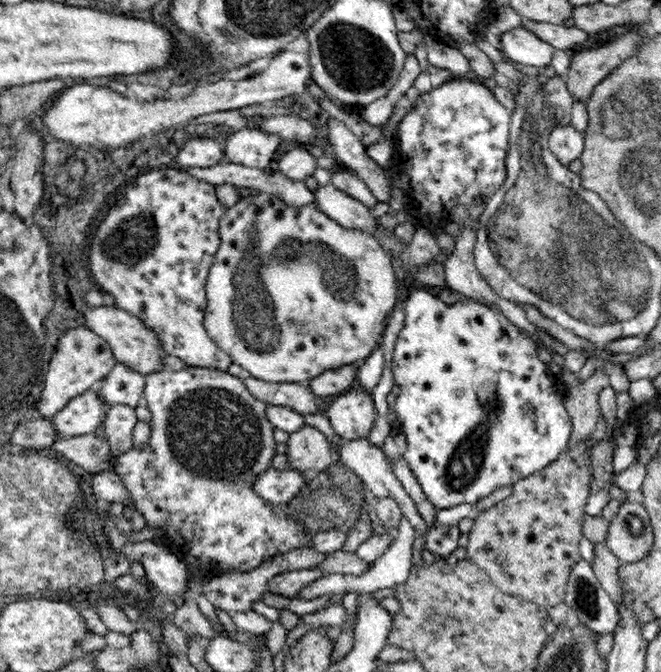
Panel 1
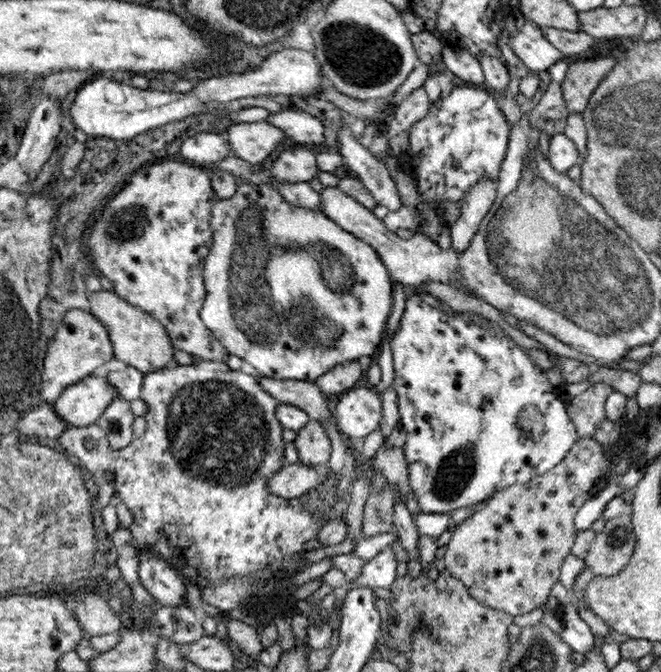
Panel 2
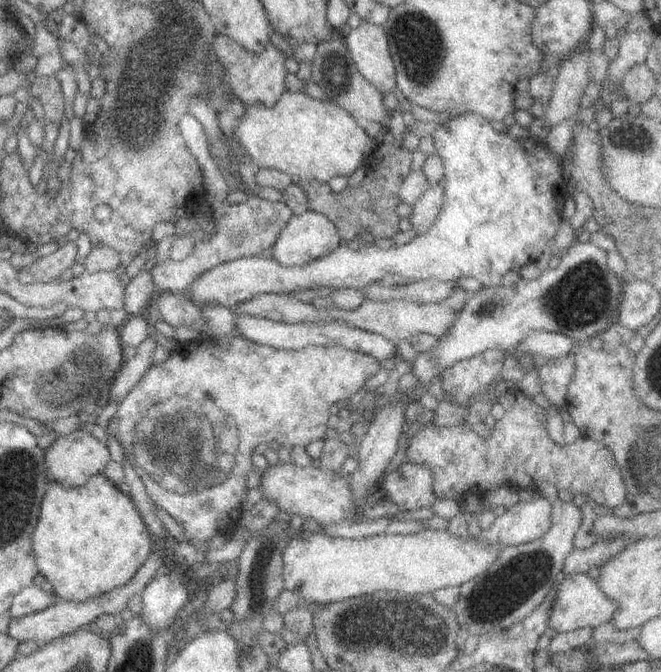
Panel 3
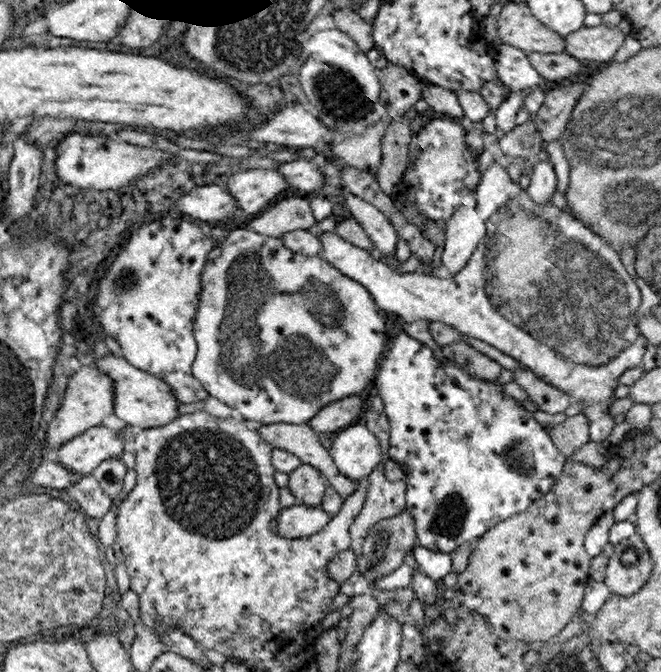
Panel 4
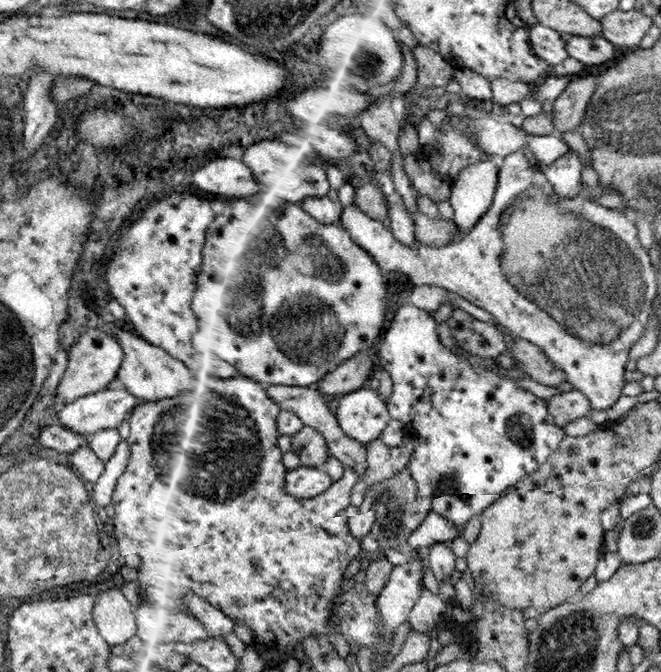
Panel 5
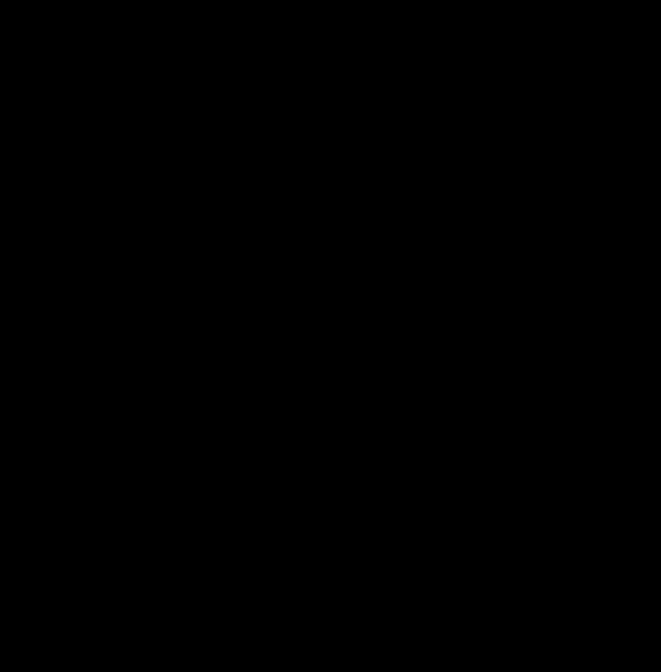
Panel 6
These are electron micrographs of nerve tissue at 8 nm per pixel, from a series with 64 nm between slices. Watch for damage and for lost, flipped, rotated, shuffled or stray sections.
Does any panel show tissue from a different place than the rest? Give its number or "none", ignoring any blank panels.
3

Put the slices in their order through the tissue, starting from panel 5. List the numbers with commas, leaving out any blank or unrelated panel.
5, 4, 2, 1

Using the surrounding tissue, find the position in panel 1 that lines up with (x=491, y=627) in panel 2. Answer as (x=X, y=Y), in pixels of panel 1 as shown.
(x=518, y=618)

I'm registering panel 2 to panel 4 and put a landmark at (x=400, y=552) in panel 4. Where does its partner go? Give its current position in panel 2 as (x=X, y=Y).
(x=395, y=514)

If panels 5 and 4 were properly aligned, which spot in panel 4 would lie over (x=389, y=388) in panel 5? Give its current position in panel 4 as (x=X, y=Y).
(x=385, y=422)

